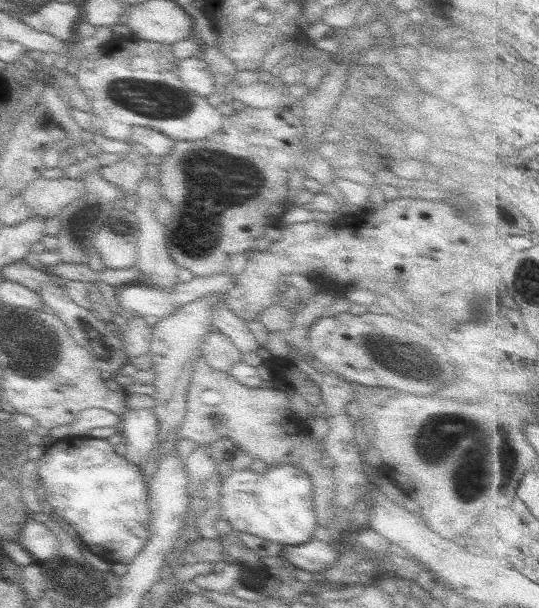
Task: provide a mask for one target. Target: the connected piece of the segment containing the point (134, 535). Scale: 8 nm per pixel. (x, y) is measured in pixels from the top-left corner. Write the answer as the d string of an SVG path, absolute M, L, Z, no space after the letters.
M65 436L56 441L38 462L40 491L44 504L52 514L77 531L82 545L95 553L99 560L108 563L120 562L128 565L147 545L150 539L149 485L144 478L144 470L116 453L115 446L106 439L89 436Z

